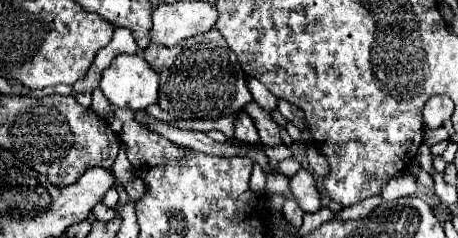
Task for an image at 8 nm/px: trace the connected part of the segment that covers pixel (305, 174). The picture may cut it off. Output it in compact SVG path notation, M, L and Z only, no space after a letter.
M305 169L297 171L297 175L289 179L289 185L291 185L291 191L293 191L299 207L305 213L315 213L321 209L321 193L309 171L305 171Z

